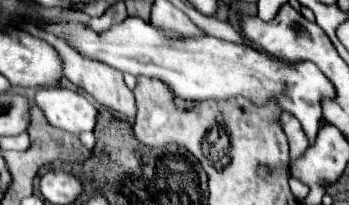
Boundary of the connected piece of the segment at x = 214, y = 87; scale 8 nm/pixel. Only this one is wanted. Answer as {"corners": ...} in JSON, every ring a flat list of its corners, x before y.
{"corners":[[127,17,123,23,113,25,107,33,91,33,85,25,43,25,41,29,53,33,57,37,69,37,71,45,79,49,85,57,95,61,103,61,123,73,145,75,161,79,163,83,171,85,177,97,181,99,227,99,235,95,243,95,251,99,255,105,263,105,269,99,277,99,283,111,295,115,305,129,309,145,315,143,317,129,323,121,321,113,321,97,333,97,333,85,327,83,327,77,319,73,317,65,283,65,275,61,275,57,257,51,253,47,235,45,229,41,221,41,215,37,191,37,191,39,177,39,177,35,159,31,151,27,147,21,139,17]]}

